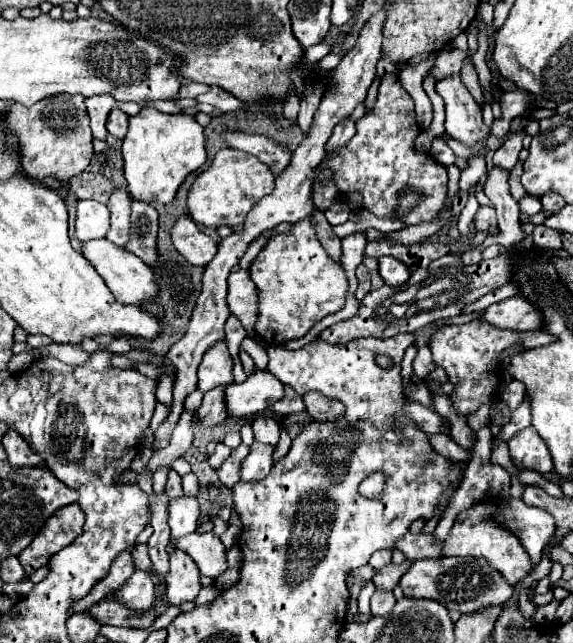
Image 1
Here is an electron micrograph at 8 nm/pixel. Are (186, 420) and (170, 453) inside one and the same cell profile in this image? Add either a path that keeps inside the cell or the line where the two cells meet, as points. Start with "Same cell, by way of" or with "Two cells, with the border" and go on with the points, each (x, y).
Same cell, by way of (178, 437)

